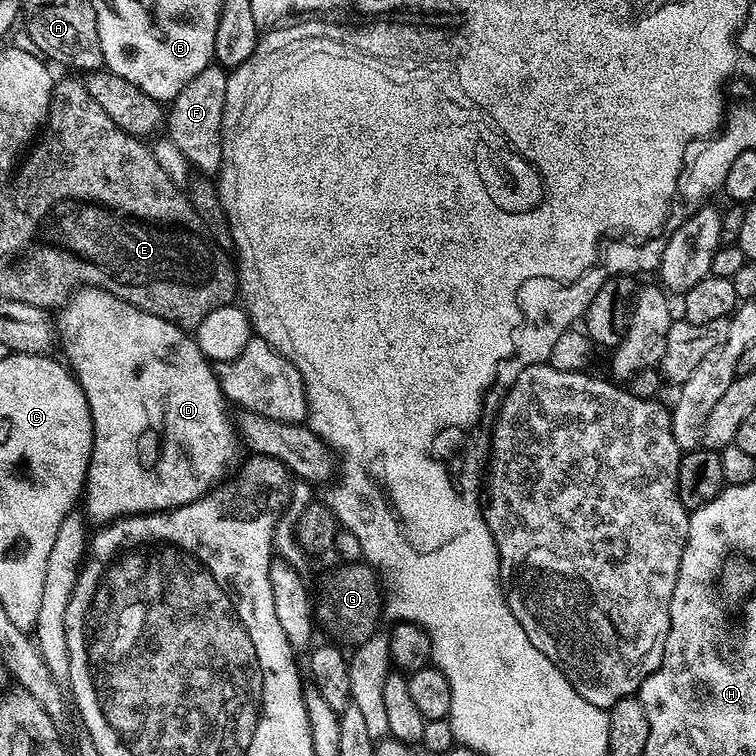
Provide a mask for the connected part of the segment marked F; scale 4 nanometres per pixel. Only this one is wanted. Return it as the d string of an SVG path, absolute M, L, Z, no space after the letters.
M213 62L206 70L202 70L202 74L194 74L194 78L182 86L179 94L170 101L166 112L167 139L172 140L178 150L182 150L189 165L200 174L216 174L220 170L227 85L228 72Z

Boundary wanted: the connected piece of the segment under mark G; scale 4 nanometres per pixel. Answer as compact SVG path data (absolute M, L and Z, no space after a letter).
M340 562L337 565L320 592L318 608L328 612L332 619L332 632L341 645L359 646L377 635L376 623L382 620L382 584L377 569L367 562Z

